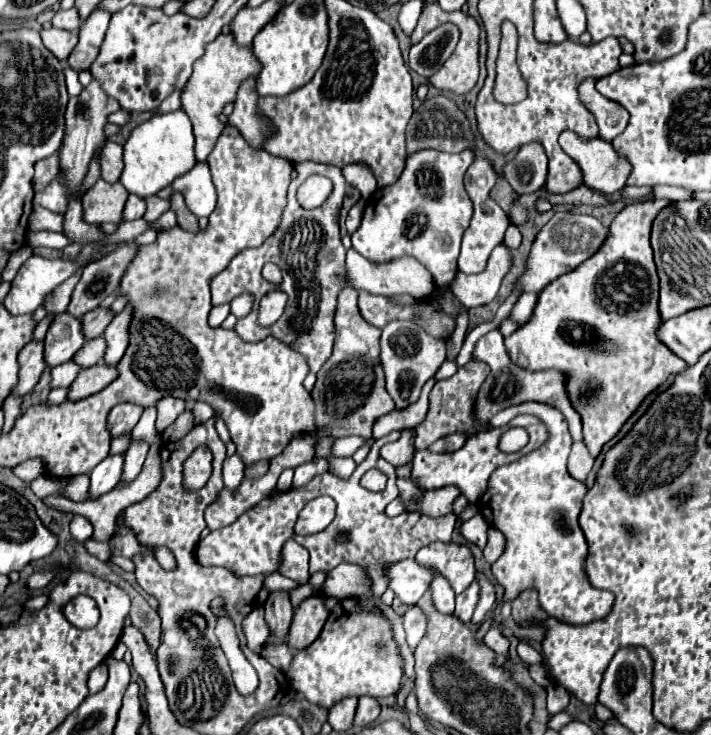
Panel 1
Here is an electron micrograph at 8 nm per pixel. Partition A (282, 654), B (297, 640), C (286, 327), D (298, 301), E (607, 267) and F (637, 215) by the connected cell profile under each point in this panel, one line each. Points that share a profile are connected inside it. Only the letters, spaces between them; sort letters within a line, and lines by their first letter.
A
B
C D
E F

